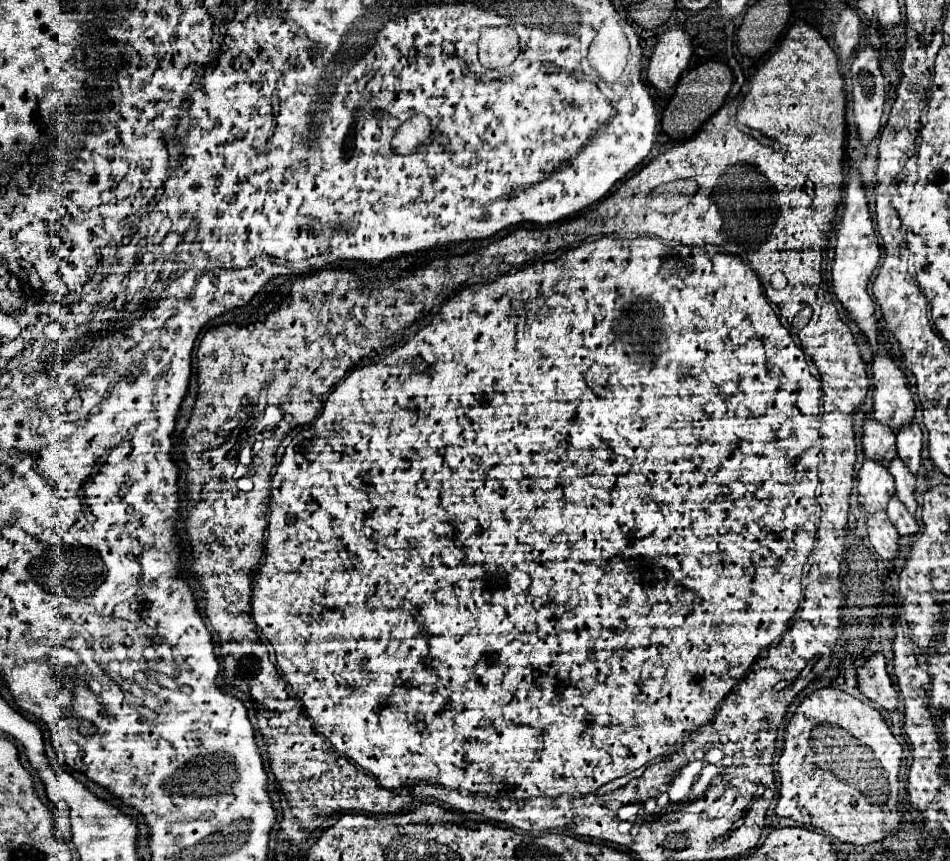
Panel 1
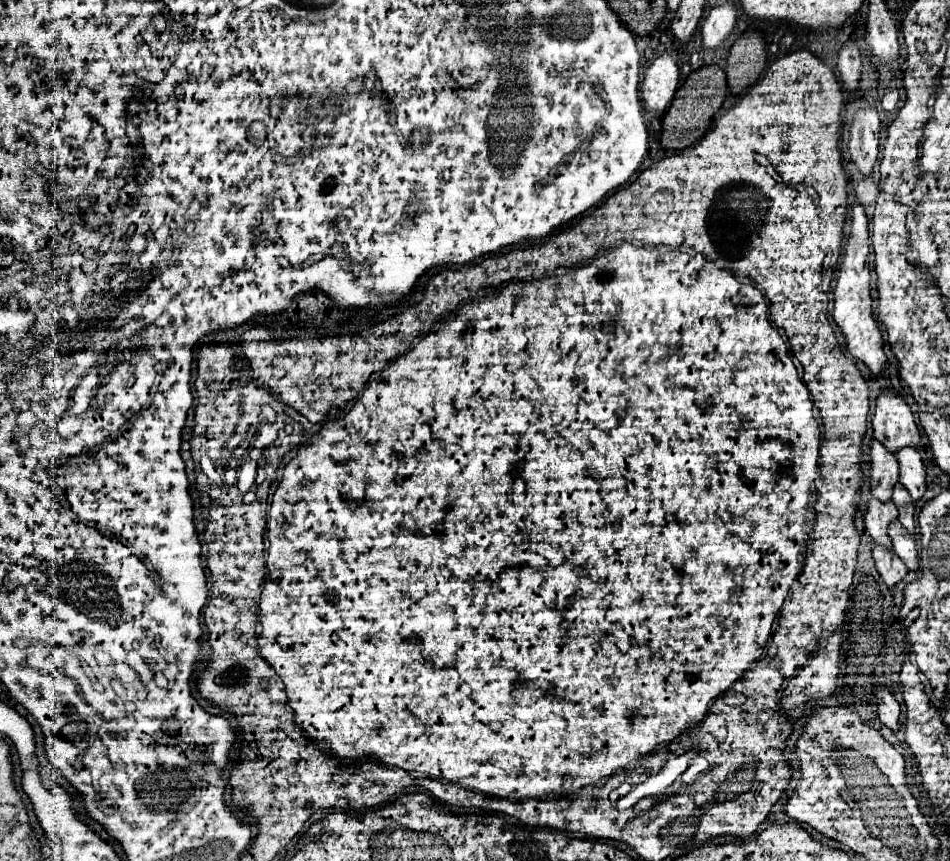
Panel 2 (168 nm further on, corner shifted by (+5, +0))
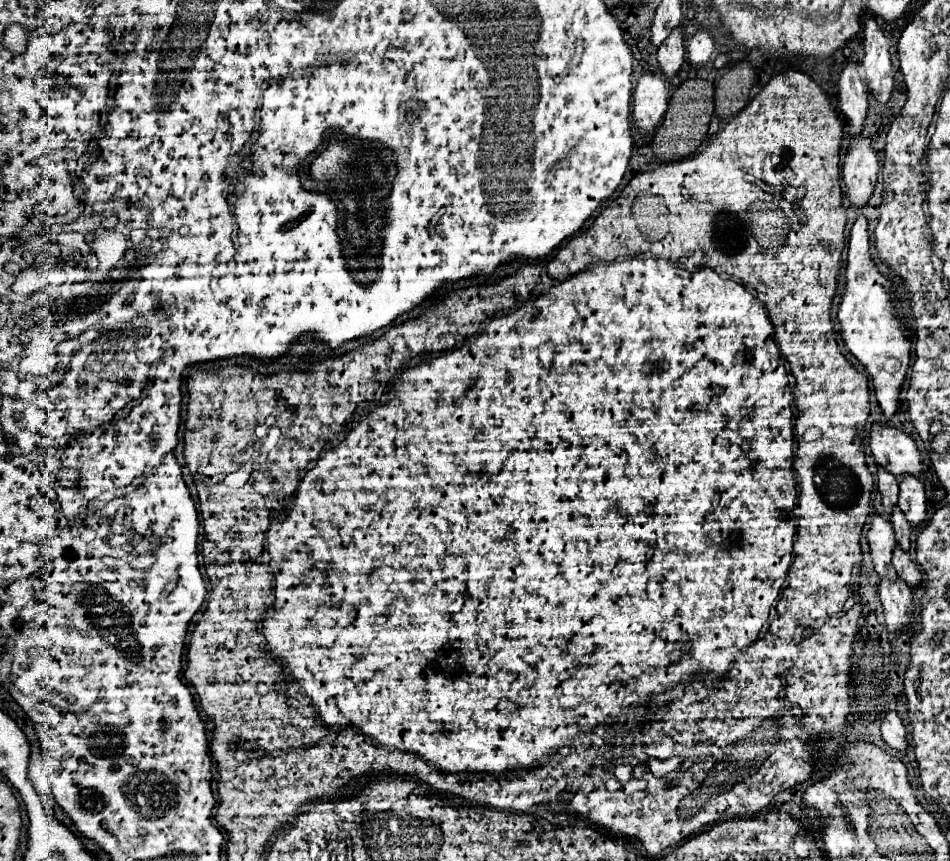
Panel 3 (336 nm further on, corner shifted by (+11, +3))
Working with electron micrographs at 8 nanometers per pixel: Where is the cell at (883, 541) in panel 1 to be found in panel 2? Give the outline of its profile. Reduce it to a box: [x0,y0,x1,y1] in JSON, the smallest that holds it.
[872,545,908,589]

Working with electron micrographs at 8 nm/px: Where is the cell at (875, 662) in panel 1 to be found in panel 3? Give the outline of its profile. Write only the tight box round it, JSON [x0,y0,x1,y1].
[882,710,908,750]

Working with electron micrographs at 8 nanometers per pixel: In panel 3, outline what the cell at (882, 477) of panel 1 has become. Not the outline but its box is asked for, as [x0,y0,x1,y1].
[868,514,896,578]

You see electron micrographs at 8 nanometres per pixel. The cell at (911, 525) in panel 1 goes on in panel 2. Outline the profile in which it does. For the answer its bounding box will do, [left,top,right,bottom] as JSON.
[890,521,918,571]

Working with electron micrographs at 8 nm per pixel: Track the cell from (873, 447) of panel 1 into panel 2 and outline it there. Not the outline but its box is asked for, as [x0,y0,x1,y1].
[870,441,898,503]

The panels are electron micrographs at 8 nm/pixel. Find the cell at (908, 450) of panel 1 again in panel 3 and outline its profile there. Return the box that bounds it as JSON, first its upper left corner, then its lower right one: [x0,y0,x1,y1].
[900,474,926,526]

